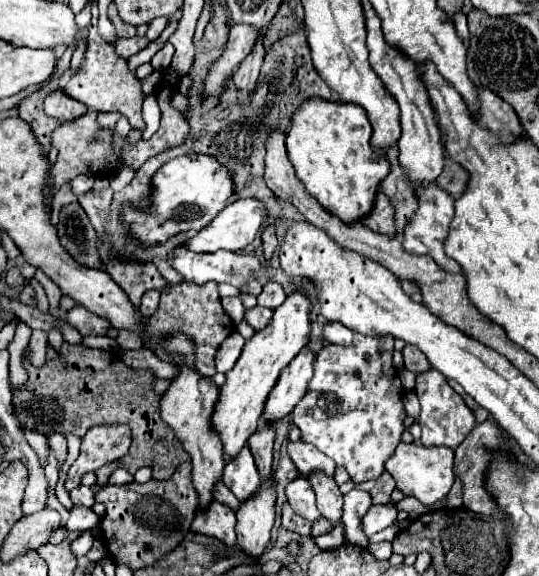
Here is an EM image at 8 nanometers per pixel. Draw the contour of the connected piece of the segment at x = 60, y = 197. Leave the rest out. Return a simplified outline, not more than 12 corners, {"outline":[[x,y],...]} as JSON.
{"outline":[[71,181],[63,183],[53,199],[53,225],[57,223],[59,207],[75,201]]}

